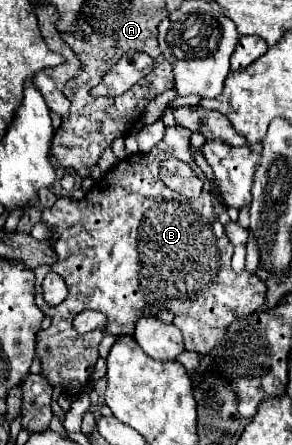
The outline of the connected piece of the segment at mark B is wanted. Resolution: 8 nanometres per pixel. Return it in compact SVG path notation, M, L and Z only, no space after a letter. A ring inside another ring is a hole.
M181 126L167 128L163 140L147 154L133 154L125 160L121 160L113 170L105 172L103 178L99 178L93 188L85 194L81 200L73 198L59 198L51 208L43 210L43 224L51 230L53 238L49 244L59 254L59 262L53 266L37 266L35 272L35 302L37 306L51 316L51 326L45 330L39 330L37 334L37 354L41 360L41 376L49 380L49 384L61 386L61 392L75 398L81 392L89 390L91 374L95 368L95 362L99 358L99 342L103 338L103 330L93 330L89 334L79 334L73 328L73 318L83 310L99 310L109 318L107 332L111 334L133 334L135 322L143 316L155 316L163 304L171 302L171 312L175 314L173 324L183 332L185 338L185 350L193 350L203 354L209 354L211 348L215 348L227 328L237 322L239 318L249 316L251 312L259 310L265 302L265 282L261 282L255 274L241 272L237 274L231 268L231 256L233 256L233 244L229 242L223 224L219 222L213 200L209 192L209 180L201 172L201 168L193 160L191 152L191 130ZM165 158L179 158L185 160L195 174L203 180L205 192L197 200L187 200L181 194L175 194L171 188L163 186L163 180L159 178L159 162ZM47 272L57 272L67 288L69 294L59 306L49 306L43 300L43 278Z

